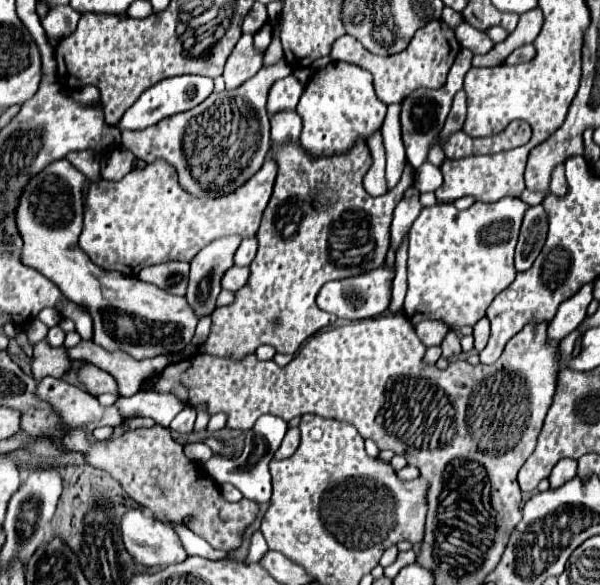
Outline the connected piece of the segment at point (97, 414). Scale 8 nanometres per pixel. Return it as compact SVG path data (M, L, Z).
M44 377L38 383L38 397L52 403L52 407L62 415L66 427L82 427L86 433L96 427L120 427L126 421L126 415L118 411L116 405L104 407L98 399L64 379Z

